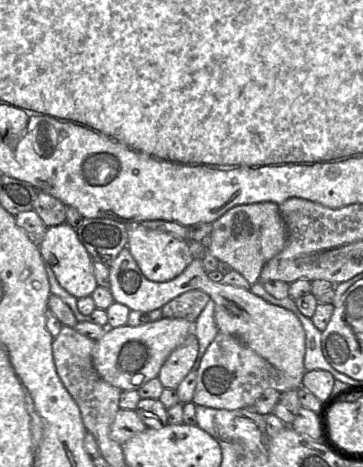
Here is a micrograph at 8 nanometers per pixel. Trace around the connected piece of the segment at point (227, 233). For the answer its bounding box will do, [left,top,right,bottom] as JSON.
[208,202,287,285]

